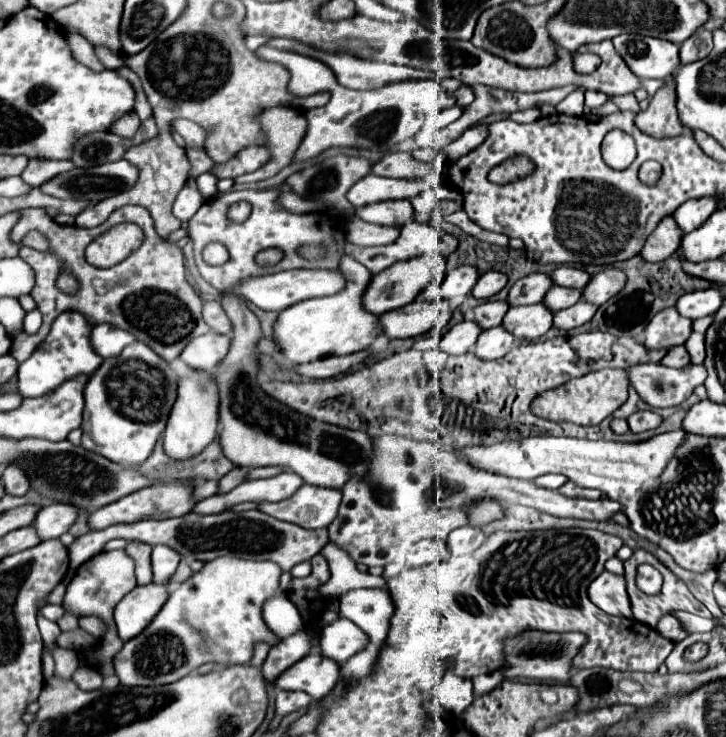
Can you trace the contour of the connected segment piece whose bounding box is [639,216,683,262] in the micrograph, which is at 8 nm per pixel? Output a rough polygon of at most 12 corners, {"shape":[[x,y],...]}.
{"shape":[[671,216],[645,240],[639,256],[661,262],[675,254],[681,236]]}

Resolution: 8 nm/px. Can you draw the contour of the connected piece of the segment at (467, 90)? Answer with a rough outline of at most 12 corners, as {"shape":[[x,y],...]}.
{"shape":[[461,84],[455,92],[457,106],[467,106],[473,100],[473,88]]}

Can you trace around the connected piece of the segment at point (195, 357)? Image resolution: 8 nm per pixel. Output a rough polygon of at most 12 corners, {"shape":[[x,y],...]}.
{"shape":[[229,336],[191,340],[179,358],[191,368],[211,370],[227,356]]}

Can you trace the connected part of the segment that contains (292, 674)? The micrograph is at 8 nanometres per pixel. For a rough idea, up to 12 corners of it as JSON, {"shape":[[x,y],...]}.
{"shape":[[307,654],[275,680],[277,690],[325,698],[339,682],[333,660]]}

